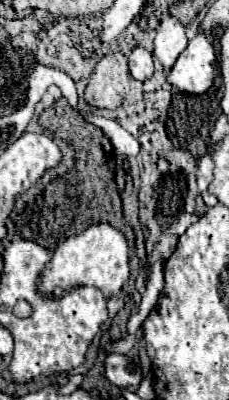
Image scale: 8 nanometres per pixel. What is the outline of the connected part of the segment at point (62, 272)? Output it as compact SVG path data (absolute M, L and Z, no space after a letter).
M95 223L81 235L69 237L53 253L53 261L47 265L45 275L39 279L41 295L51 297L53 289L71 289L77 285L95 285L107 297L119 293L129 279L129 247L125 235L109 223Z

